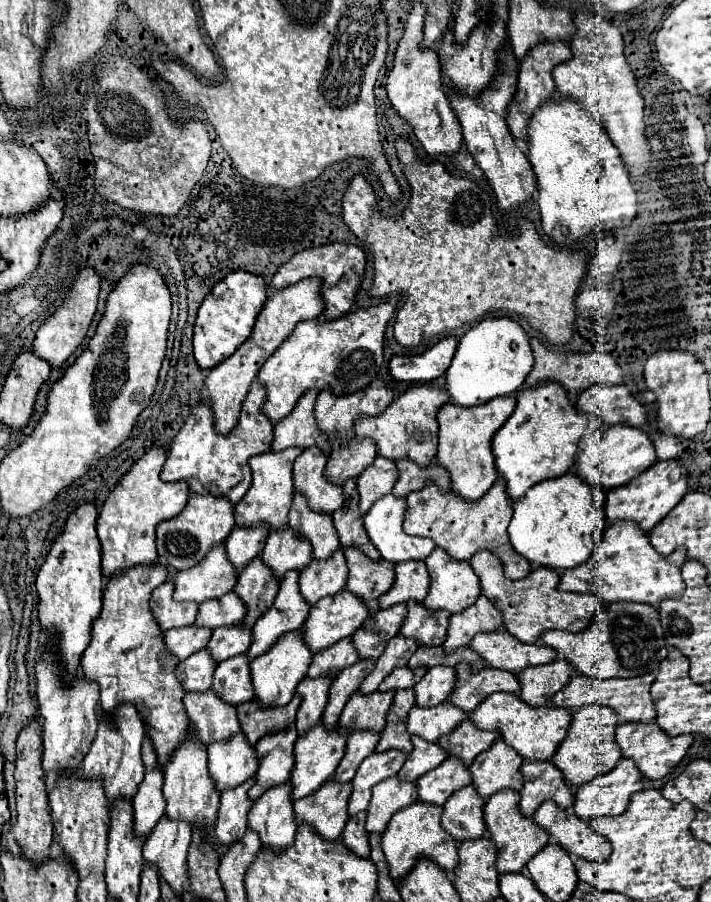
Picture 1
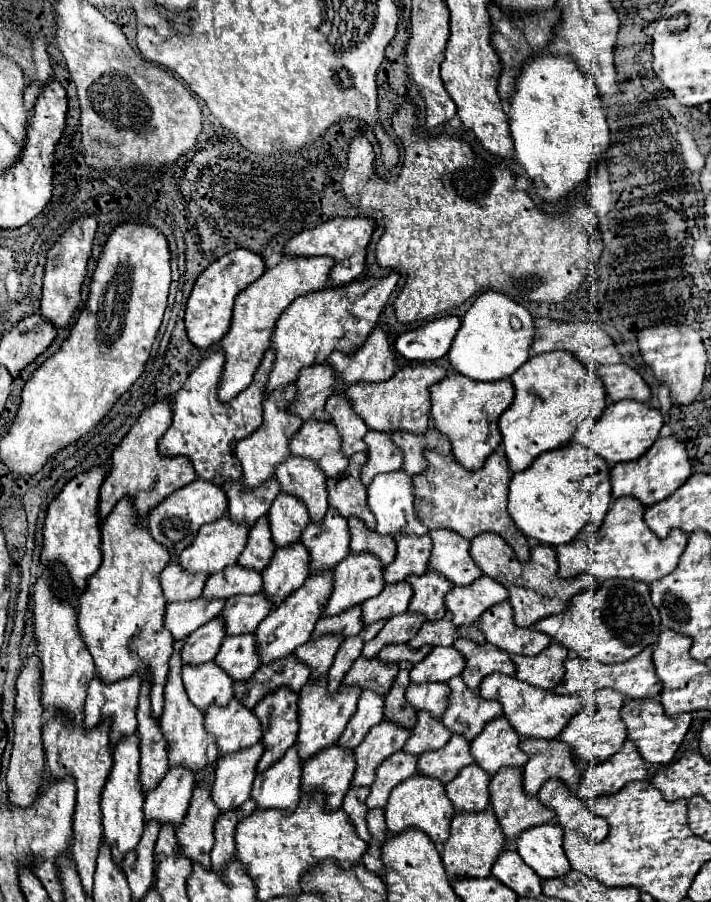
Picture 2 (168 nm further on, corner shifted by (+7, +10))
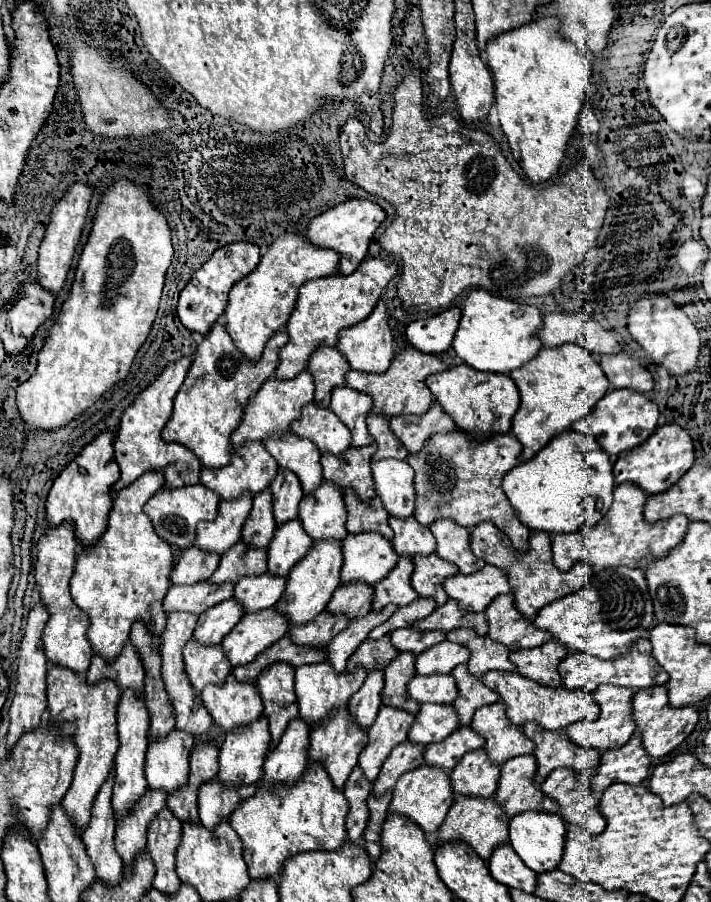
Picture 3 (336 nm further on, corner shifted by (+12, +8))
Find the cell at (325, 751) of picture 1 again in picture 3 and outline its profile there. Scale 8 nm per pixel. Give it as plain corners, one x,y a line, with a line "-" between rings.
318,662
318,664
306,664
302,668
296,668
296,696
298,696
298,706
300,706
300,716
310,724
318,724
320,720
324,720
326,716
330,716
330,712
334,708
346,706
350,696
354,692
358,692
358,688
362,686
366,678
366,668
364,666
356,666
354,672
336,672
332,668
332,664
328,662

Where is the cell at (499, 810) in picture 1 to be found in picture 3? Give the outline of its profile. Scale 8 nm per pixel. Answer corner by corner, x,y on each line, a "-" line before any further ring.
524,754
524,756
516,756
512,760
508,760
506,764
502,764
502,774
500,774
500,782
498,782
498,790
494,800
504,808
504,812
512,818
520,812
526,810
540,810
540,812
552,812
558,814
560,806
548,798
544,792
540,792
538,782
534,782
536,776
536,758
532,754

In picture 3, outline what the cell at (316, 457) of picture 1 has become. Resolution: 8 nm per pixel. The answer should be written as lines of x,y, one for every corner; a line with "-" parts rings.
316,402
302,408
302,416
290,424
290,432
312,440
320,452
330,454
340,454
352,444
346,424
342,424
342,420
338,420
330,408
322,408

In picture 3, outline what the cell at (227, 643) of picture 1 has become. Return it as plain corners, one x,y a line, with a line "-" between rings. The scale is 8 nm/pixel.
264,572
262,576
244,576
236,588
234,598
244,604
246,612
258,612
274,606
286,588
286,578

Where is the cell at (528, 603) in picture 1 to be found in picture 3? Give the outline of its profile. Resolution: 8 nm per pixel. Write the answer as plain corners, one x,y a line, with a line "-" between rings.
482,522
478,526
474,526
472,536
472,552
482,558
488,564
494,564
498,568
502,568
508,574
514,598
516,598
516,608
518,612
522,612
524,618
532,618
540,608
544,608
546,604
554,602
556,598
562,598
564,594
570,592
578,592
580,588
584,588
593,576
592,568
588,562
576,562
568,572
560,572
554,564
552,564
552,556
550,556
550,536
546,532
534,532
530,538
530,550
528,552
518,552
510,538
500,530
494,528
492,522

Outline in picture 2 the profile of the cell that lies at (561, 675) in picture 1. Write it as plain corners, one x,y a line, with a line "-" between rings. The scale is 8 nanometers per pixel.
557,642
549,644
537,656
513,656
513,664
517,666
515,678
531,686
551,690
561,682
565,674
563,666
565,658
567,658
567,648

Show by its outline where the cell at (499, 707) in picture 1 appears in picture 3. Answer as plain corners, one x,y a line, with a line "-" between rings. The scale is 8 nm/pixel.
490,670
482,676
482,682
494,690
508,704
508,718
522,726
526,722
538,722
546,730
562,730
576,720
596,720
600,716
600,706
594,696
586,690
566,690
566,688
548,688
542,686
518,672

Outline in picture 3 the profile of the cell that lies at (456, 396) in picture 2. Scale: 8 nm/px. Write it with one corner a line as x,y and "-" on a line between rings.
458,364
450,370
432,374
426,384
442,408
454,418
456,426
464,432
474,434
476,438
486,438
494,432
510,432
512,416
520,406
520,396
508,374
478,372
466,364

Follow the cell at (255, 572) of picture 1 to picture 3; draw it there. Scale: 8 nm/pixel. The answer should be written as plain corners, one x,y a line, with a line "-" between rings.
266,488
258,496
254,496
254,506
250,510
248,520
242,528
242,538
246,544
256,548
268,548
276,530
276,520
272,516
272,492

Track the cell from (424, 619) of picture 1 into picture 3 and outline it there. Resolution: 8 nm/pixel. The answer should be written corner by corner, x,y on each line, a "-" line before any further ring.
436,554
414,556
412,586
420,596
432,596
438,606
442,606
448,600
448,596
442,588
442,580
452,574
458,574
458,566
442,560

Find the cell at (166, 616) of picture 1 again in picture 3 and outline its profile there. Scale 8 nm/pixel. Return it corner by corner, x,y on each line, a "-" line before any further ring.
190,546
182,552
178,564
172,570
172,584
196,584
200,580
208,580
218,568
218,562
220,556
216,552

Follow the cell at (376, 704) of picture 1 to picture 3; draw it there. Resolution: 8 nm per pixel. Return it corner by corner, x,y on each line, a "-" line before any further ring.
382,636
380,640
364,640
356,652
348,658
346,670
354,670
358,664
366,666
368,670
384,670
386,664
398,656
398,650
392,646
390,636

